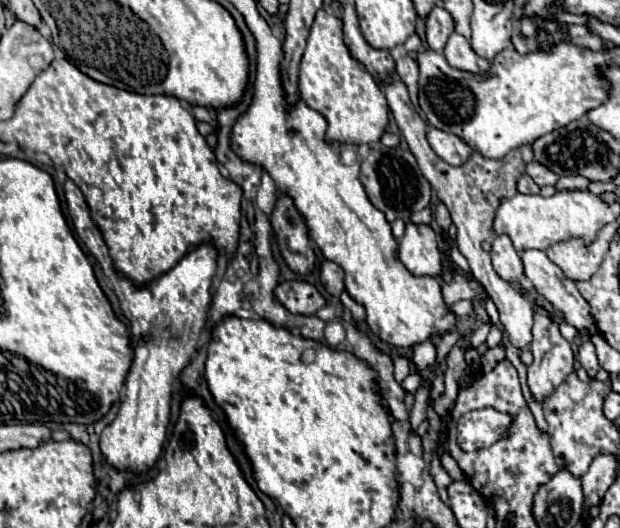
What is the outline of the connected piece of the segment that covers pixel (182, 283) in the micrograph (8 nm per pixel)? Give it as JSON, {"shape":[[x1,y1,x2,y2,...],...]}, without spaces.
{"shape":[[66,179,64,193,68,215,74,223,78,237,100,261,104,273,114,283,114,291,120,299,124,317,130,323,128,329,134,349,134,359,124,383,124,401,120,403,116,419,102,431,100,449,110,465,144,473,158,459,166,439,172,387,200,345,200,333,204,329,210,303,210,285,216,273,216,249,212,245,196,247,174,269,158,277,158,281,150,283,144,289,138,289,136,285,132,285,132,281,120,277,112,269,112,261,108,257,102,233,92,221,84,197,80,197,82,191,70,179]]}

